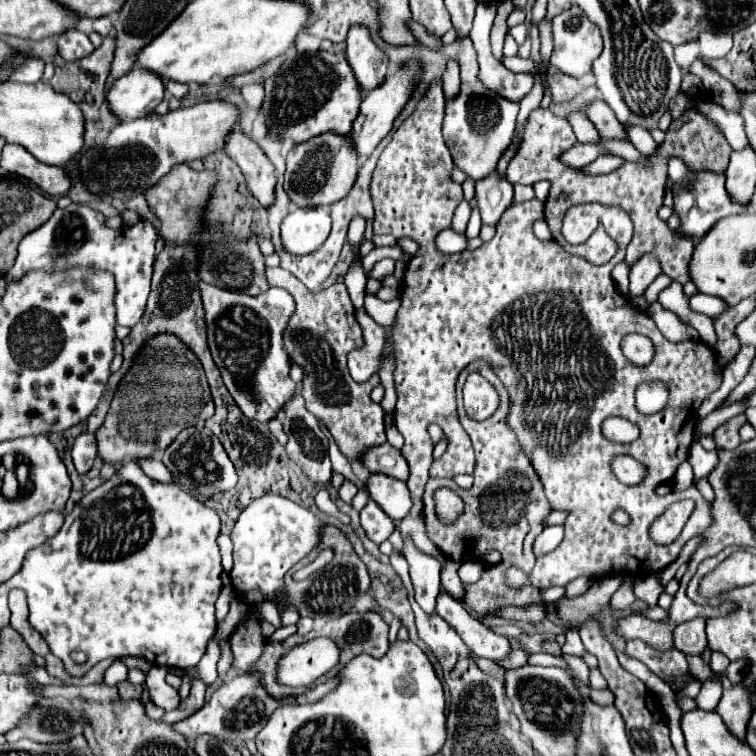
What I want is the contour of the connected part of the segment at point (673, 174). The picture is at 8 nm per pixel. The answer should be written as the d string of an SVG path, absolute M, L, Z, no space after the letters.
M670 157L668 179L674 181L674 211L682 221L682 233L680 233L682 237L704 237L710 231L710 227L722 217L738 215L748 209L748 203L742 207L738 201L732 201L732 197L726 193L724 173L692 171L686 167L686 163L680 157Z

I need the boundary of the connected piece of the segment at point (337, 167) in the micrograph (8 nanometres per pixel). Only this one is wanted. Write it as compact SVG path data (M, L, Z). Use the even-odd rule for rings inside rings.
M322 133L312 137L310 141L298 143L288 159L286 159L286 175L284 175L284 189L294 205L304 207L318 207L318 205L332 205L346 197L354 187L358 177L358 151L354 141L348 137L340 137L338 133Z

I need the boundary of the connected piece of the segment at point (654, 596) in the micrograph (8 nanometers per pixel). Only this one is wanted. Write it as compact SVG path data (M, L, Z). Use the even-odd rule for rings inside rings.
M644 575L644 577L638 577L636 579L636 585L634 585L634 595L638 599L642 599L646 605L656 605L660 593L664 591L658 575Z

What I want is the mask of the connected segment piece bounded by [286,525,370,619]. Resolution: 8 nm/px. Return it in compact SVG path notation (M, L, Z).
M326 525L326 529L322 529L322 541L318 543L318 551L322 551L322 549L334 551L334 559L326 567L312 573L306 581L300 581L300 583L294 583L292 579L286 581L286 595L290 597L290 601L294 601L294 605L298 605L300 617L312 617L312 619L324 617L324 615L340 617L370 587L370 575L368 575L366 565L354 553L352 545L348 543L348 539L344 537L344 533L338 527Z

